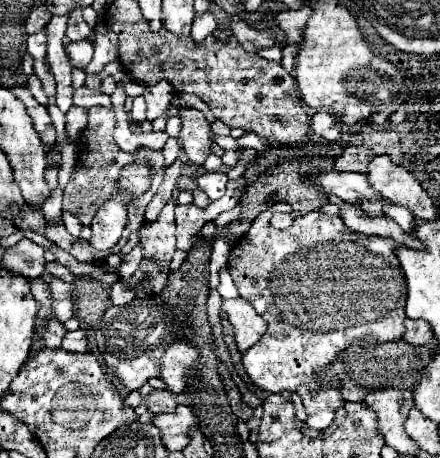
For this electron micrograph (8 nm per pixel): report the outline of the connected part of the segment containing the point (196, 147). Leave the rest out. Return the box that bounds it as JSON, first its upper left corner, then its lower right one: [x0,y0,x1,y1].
[178,108,212,164]

